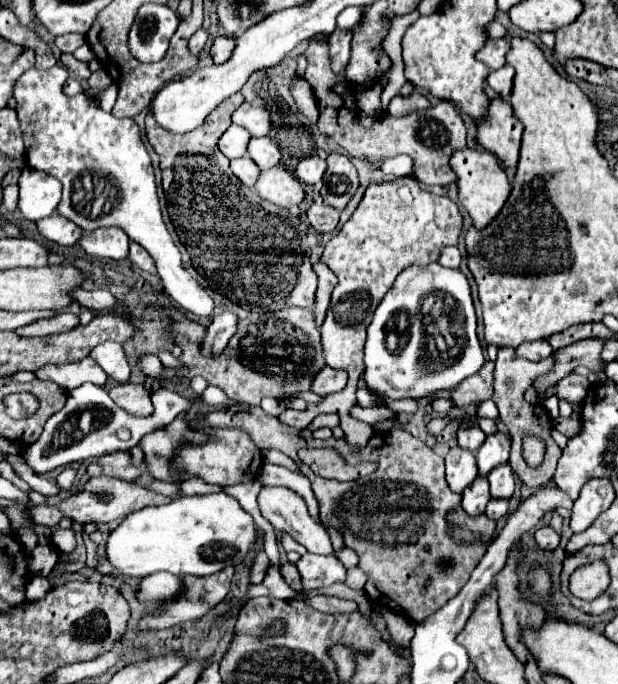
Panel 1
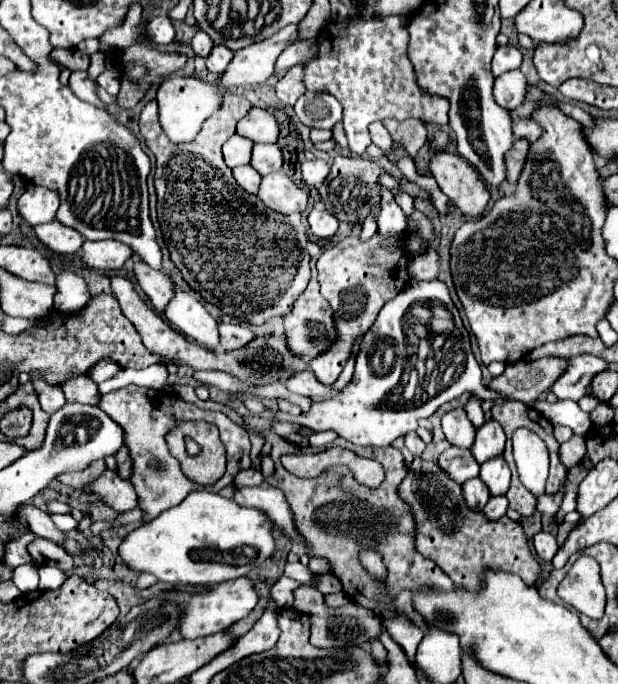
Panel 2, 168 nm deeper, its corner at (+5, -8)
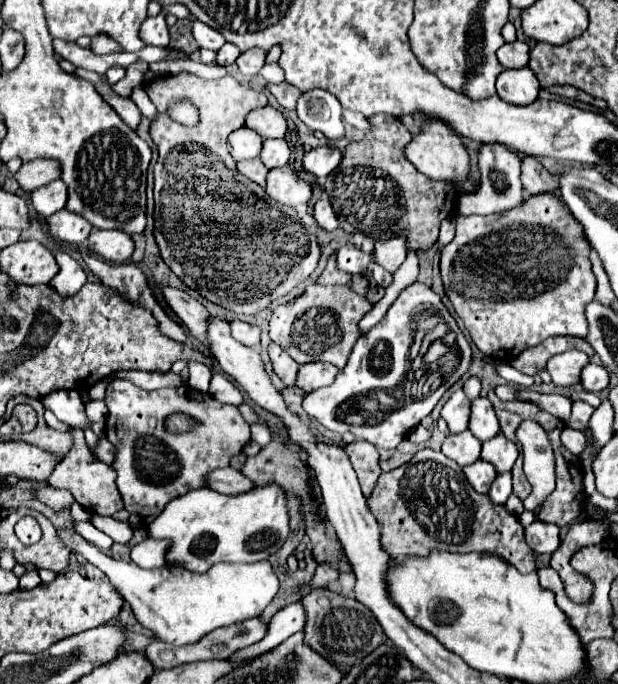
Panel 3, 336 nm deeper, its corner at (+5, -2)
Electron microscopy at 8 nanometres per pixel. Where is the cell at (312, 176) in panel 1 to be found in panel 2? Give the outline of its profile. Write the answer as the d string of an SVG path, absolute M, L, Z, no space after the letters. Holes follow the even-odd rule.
M303 161L301 163L302 180L306 185L315 185L323 181L329 173L329 163L325 161Z

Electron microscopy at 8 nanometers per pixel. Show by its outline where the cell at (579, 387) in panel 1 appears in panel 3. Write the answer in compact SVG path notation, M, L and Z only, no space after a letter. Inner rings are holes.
M565 351L561 355L553 355L547 361L547 371L551 381L557 387L571 387L581 381L581 371L589 363L589 355L583 351Z

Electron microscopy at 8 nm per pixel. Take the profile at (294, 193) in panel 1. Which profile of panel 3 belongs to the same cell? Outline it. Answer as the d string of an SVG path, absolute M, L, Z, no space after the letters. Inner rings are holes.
M279 167L267 173L265 193L281 205L297 207L309 203L311 185L305 183L291 167Z

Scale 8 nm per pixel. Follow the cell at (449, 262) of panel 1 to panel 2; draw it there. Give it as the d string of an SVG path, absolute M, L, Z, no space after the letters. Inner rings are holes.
M427 251L425 255L413 257L407 265L409 277L415 281L423 281L423 279L435 279L439 273L439 255L435 251Z

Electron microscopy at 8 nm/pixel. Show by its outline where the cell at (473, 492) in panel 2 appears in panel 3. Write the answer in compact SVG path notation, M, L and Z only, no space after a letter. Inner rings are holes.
M483 459L475 461L473 465L463 467L463 473L465 473L469 485L471 485L477 493L483 493L483 495L489 491L491 483L493 483L495 477L497 477L495 469L493 469L491 465L487 465Z

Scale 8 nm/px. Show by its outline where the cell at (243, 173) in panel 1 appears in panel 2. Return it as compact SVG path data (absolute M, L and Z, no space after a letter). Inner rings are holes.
M241 165L233 169L233 175L237 179L237 183L247 191L247 193L257 193L259 185L261 185L261 175L251 167L251 165Z

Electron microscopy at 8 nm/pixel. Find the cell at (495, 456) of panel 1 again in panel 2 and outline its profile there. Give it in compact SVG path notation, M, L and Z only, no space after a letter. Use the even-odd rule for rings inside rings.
M487 419L477 429L477 437L471 447L471 453L477 459L477 463L483 463L491 457L501 455L503 447L505 447L505 433L503 433L501 425L495 419Z

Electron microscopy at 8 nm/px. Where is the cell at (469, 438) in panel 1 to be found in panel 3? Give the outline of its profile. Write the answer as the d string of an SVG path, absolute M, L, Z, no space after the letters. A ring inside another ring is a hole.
M457 389L441 409L441 417L449 425L451 433L461 433L469 427L469 413L471 413L471 401L463 395L461 389Z

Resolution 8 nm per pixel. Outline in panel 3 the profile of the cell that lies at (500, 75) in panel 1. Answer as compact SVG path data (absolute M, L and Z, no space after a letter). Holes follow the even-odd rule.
M529 67L503 71L497 77L497 95L511 105L529 105L539 93L539 81Z

